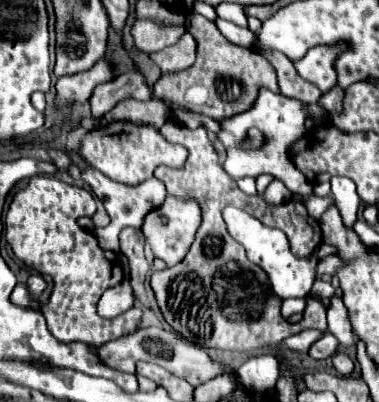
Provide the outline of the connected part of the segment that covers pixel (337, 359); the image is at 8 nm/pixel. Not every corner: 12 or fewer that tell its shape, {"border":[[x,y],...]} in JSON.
{"border":[[345,354],[333,356],[339,376],[351,376],[353,360]]}

